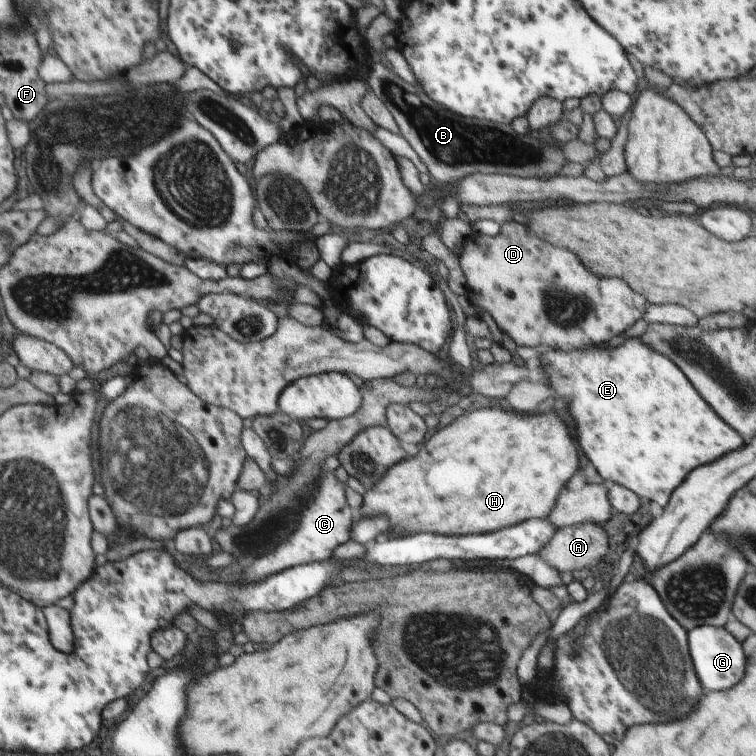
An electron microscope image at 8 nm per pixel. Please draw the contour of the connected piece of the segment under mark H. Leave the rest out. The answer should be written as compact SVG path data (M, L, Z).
M498 408L458 412L450 426L419 446L416 456L401 460L376 486L366 488L361 516L390 517L394 528L389 536L382 536L384 539L420 532L488 534L528 519L546 518L555 507L556 494L574 474L576 448L558 416L520 418L520 414Z

